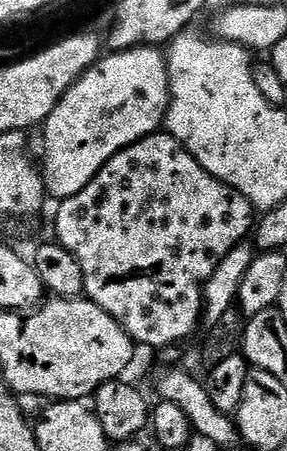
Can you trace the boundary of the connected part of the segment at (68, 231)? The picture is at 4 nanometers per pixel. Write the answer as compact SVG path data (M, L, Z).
M165 132L150 134L146 138L141 138L140 141L132 143L131 146L124 148L116 156L109 158L100 173L84 189L76 192L76 196L61 199L57 206L58 219L54 222L54 230L58 233L56 241L59 246L72 252L72 256L76 256L76 260L80 264L80 272L84 272L85 297L100 308L104 308L104 312L108 312L108 316L117 320L124 328L124 332L128 332L130 339L139 347L174 348L179 345L177 342L182 342L185 338L193 336L198 321L201 323L204 318L203 286L212 276L212 272L216 272L216 264L220 264L220 260L224 260L224 256L228 256L228 252L232 252L232 248L251 233L256 222L256 211L250 205L250 201L244 196L240 196L240 192L236 192L228 184L216 180L216 176L209 174L191 156L186 147L181 146L172 135Z

